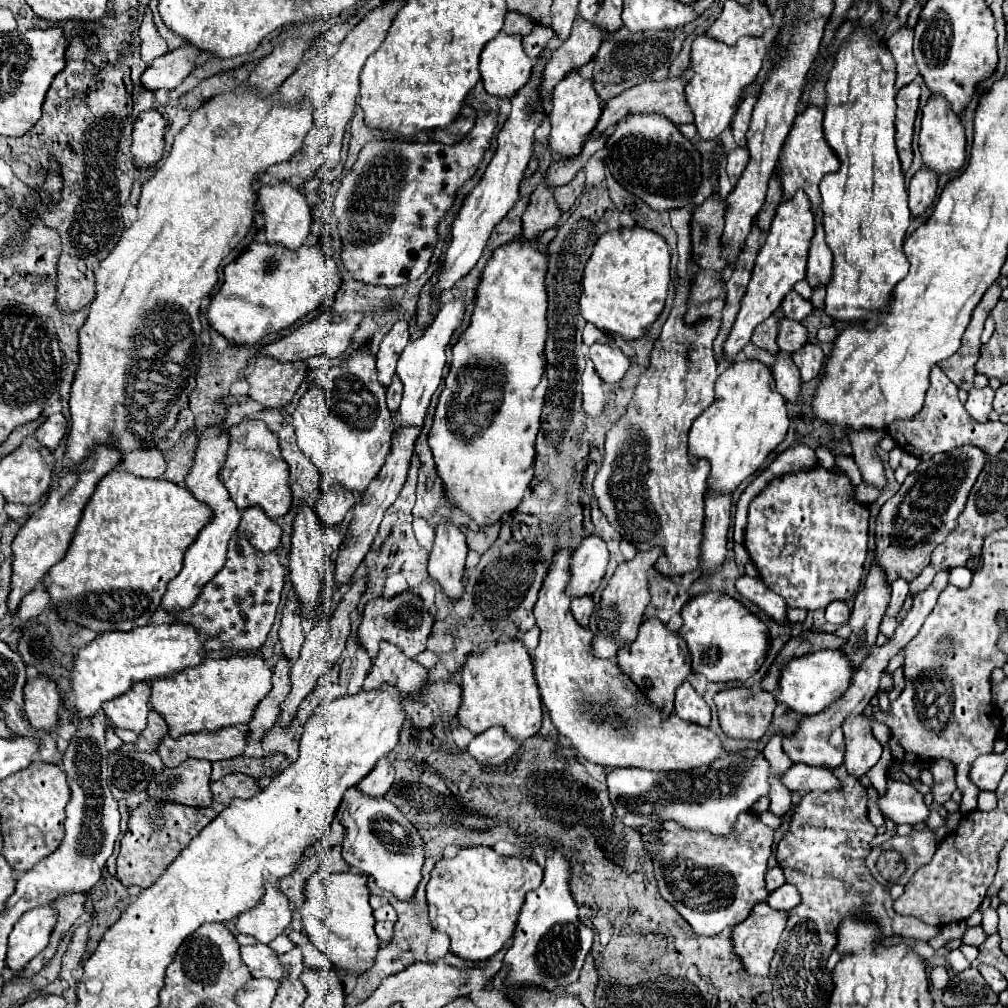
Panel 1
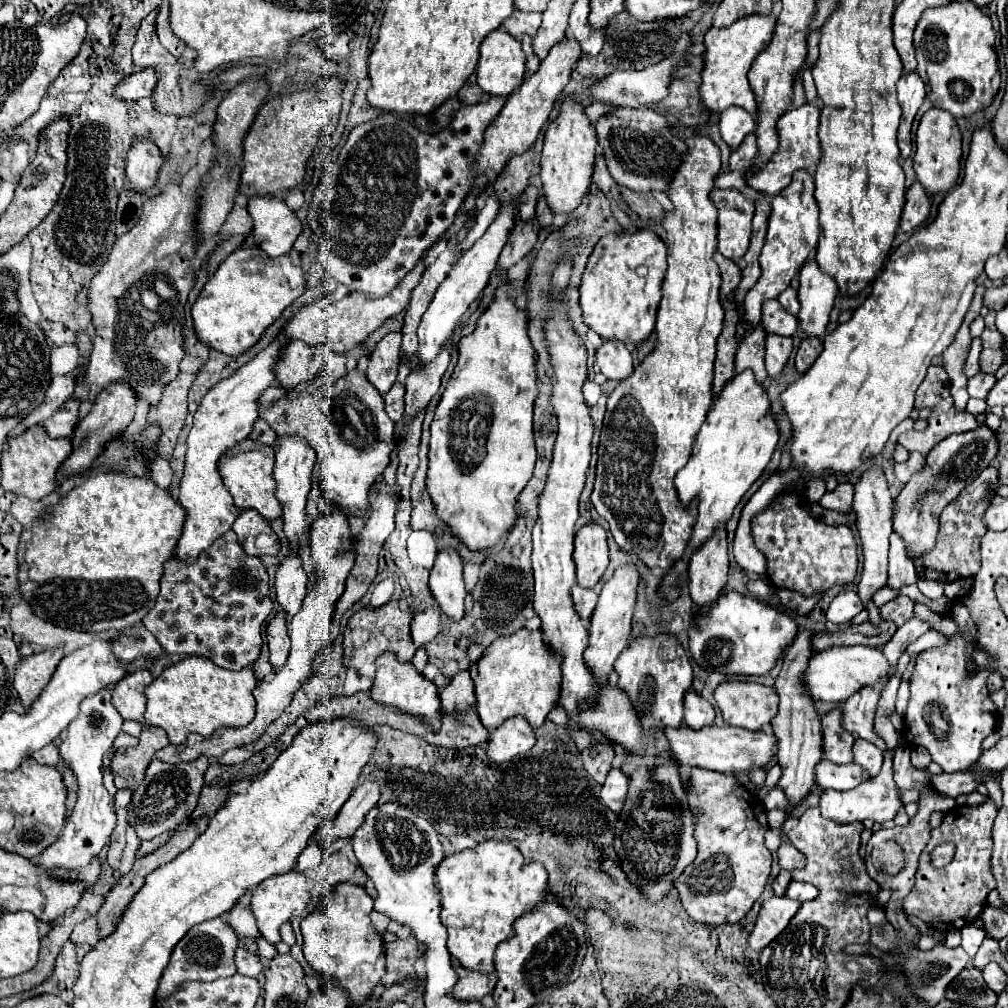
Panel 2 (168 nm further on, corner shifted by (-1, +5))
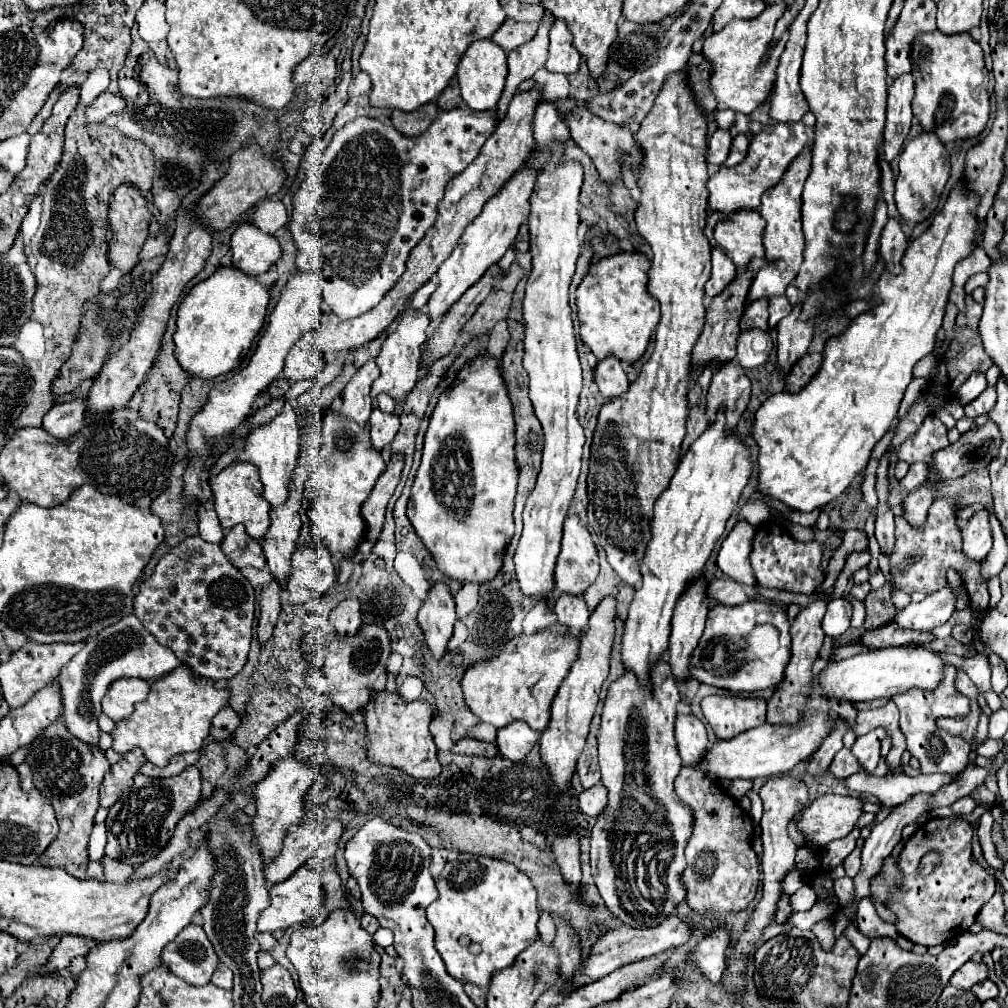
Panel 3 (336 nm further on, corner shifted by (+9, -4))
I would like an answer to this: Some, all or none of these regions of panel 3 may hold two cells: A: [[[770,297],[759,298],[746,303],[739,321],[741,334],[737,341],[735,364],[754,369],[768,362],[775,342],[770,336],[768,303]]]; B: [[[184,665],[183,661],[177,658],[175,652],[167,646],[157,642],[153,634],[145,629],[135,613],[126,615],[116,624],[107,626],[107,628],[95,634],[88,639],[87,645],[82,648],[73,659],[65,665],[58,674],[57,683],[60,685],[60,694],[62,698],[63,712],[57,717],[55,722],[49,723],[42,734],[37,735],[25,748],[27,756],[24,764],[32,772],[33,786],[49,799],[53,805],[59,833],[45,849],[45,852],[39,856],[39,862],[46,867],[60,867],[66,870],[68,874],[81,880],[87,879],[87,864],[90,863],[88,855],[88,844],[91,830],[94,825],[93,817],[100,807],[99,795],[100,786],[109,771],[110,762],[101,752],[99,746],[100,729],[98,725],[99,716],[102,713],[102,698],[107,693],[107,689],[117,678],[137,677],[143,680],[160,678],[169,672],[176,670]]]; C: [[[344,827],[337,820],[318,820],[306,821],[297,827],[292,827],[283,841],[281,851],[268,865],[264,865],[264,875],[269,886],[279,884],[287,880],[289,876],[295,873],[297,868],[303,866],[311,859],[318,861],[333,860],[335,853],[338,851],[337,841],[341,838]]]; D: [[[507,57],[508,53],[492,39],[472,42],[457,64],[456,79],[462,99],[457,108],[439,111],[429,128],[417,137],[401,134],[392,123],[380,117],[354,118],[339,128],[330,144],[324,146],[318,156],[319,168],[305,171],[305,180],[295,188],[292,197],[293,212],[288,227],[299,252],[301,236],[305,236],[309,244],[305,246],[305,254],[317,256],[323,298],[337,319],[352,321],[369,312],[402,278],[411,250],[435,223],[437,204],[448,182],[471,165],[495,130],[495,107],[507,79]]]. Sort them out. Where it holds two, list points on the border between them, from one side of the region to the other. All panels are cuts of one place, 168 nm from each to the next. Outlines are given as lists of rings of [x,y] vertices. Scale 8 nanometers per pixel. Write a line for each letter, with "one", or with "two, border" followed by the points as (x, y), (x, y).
A: two, border (742, 331), (750, 326), (769, 331)
B: two, border (62, 715), (64, 726), (73, 735), (83, 741), (97, 743)
C: one
D: two, border (462, 103), (471, 109), (494, 109)

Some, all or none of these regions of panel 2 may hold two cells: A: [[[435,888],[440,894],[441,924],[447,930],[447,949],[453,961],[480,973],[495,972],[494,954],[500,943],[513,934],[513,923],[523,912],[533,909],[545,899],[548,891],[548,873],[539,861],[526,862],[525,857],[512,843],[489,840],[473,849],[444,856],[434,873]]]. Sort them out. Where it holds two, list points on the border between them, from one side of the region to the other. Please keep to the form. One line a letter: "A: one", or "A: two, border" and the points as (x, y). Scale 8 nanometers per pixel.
A: one

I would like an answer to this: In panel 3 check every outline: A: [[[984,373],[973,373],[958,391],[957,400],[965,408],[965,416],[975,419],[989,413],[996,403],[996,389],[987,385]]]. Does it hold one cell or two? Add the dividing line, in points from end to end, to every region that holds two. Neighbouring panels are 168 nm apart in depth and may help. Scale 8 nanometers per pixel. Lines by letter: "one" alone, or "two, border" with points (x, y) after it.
A: two, border (987, 385), (979, 395), (963, 405)

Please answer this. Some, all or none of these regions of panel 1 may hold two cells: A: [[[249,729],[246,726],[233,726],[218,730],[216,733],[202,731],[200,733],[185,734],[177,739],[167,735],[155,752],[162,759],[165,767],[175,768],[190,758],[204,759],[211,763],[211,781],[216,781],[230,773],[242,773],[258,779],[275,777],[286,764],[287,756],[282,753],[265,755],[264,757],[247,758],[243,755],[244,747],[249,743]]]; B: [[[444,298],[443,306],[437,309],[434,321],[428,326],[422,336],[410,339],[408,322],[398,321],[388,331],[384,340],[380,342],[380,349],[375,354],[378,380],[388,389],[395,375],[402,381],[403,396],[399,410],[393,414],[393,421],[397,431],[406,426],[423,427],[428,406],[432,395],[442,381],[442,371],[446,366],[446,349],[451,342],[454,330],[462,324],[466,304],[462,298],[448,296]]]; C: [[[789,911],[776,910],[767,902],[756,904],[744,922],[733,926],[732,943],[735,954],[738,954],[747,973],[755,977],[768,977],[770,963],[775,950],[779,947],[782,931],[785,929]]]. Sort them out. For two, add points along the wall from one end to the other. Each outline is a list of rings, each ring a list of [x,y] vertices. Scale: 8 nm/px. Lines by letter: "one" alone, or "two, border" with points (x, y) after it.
A: two, border (242, 755), (216, 760), (211, 763)
B: two, border (410, 340), (398, 355), (394, 367), (395, 374)
C: one

